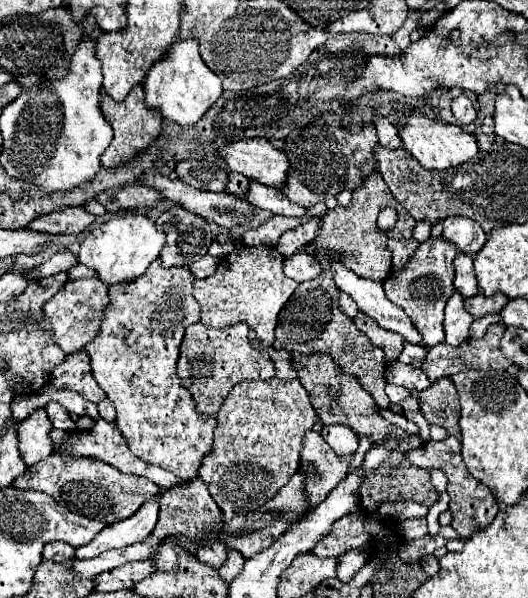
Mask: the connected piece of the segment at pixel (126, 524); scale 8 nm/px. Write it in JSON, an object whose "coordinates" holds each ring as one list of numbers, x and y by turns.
{"coordinates":[[161,495,143,503,143,507,135,515,131,515,119,523,103,527,91,543,77,547,75,557,77,559,91,559,91,557,97,557,101,553,109,551,109,549,123,549,127,545,133,545,133,543,147,539,153,533,155,523,157,523,159,501,161,501]]}

